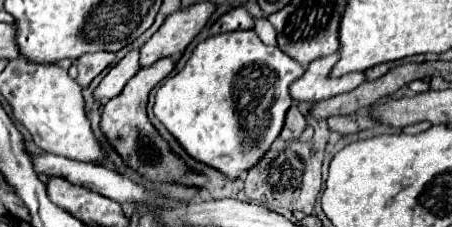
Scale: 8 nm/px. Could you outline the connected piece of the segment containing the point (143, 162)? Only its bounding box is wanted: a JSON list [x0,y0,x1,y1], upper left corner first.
[101,58,187,182]

